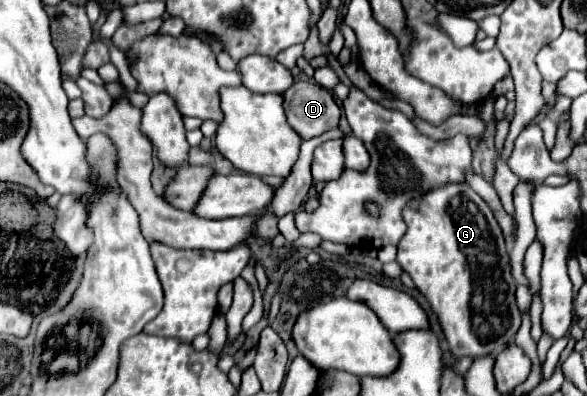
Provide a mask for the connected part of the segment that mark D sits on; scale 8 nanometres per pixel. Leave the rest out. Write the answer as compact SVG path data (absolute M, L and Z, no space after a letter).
M294 82L294 86L284 92L284 110L288 116L288 124L304 140L320 136L322 132L328 132L332 128L338 128L340 122L340 106L336 104L332 92L318 86L316 82Z

